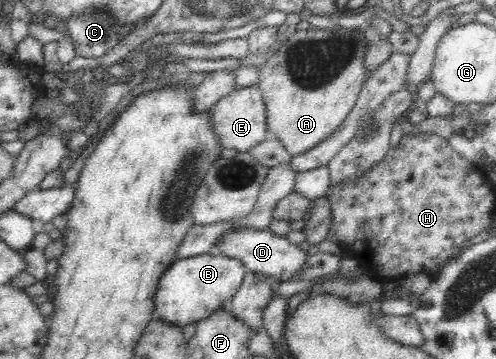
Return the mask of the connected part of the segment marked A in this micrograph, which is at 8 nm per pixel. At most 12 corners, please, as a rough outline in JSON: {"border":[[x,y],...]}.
{"border":[[365,26],[296,30],[258,67],[292,156],[330,136],[367,79]]}

